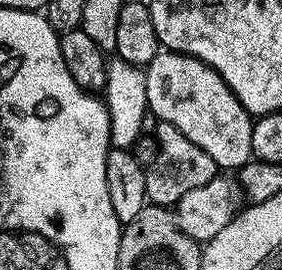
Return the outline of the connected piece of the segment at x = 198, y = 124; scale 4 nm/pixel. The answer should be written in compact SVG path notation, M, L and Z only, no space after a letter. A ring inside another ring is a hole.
M159 50L158 56L144 69L146 73L146 102L149 114L158 123L176 125L188 141L200 145L219 169L237 169L250 162L254 119L240 105L240 101L228 89L224 77L216 73L204 61L179 51Z

